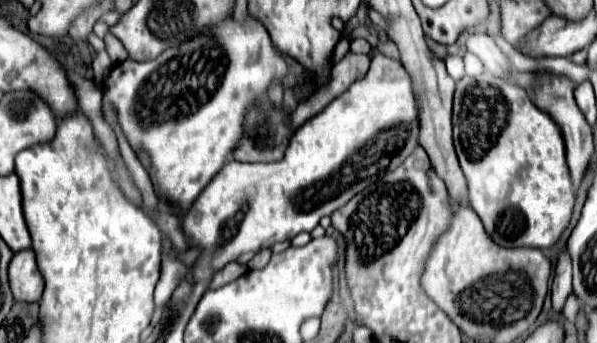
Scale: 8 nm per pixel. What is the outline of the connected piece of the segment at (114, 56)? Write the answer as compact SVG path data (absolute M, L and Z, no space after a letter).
M106 33L106 39L104 41L106 41L106 51L108 51L112 63L122 63L122 61L128 59L126 49L122 47L120 41L116 41L116 37L112 37L112 33Z

